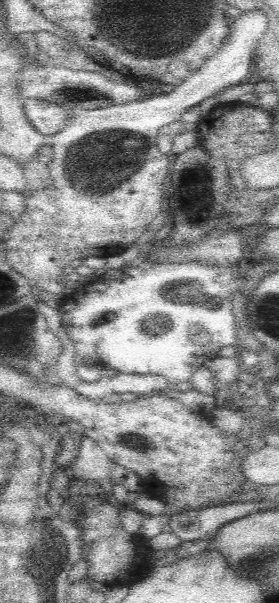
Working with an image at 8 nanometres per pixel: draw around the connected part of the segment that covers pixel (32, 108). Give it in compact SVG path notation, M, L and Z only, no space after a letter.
M23 99L23 111L33 127L43 136L52 137L61 131L71 112L55 103L43 99Z

